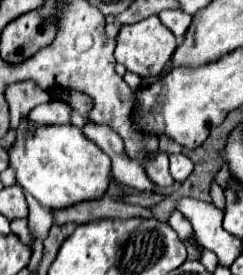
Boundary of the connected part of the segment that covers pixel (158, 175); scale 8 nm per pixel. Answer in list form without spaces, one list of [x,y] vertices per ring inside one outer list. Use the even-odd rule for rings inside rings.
[[[159,151],[155,155],[155,161],[145,165],[145,171],[149,175],[151,181],[155,181],[159,187],[171,187],[175,183],[175,179],[171,177],[169,173],[169,161],[167,161],[167,155],[163,151]]]

